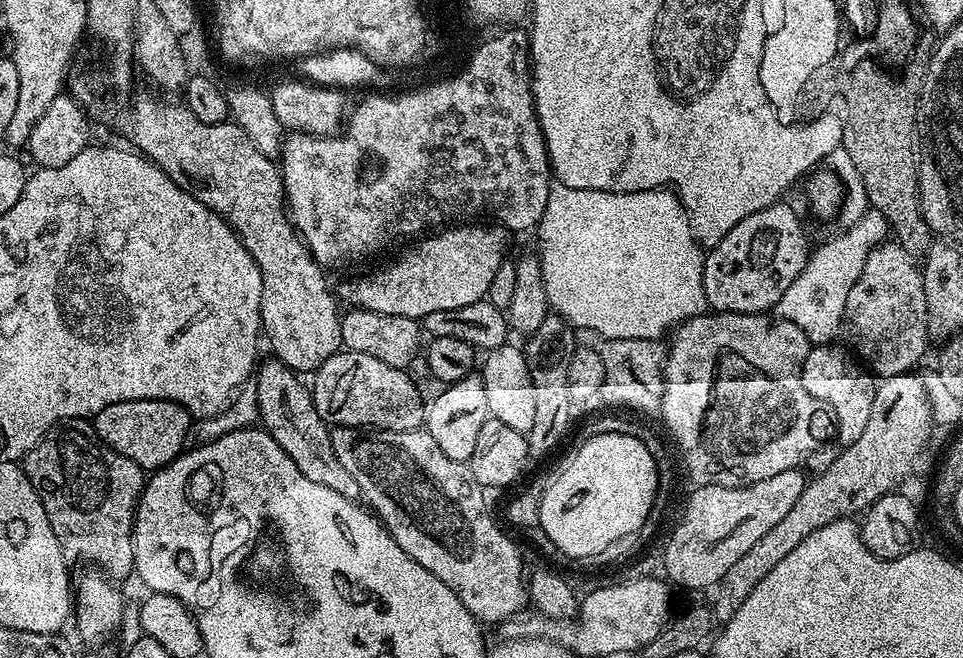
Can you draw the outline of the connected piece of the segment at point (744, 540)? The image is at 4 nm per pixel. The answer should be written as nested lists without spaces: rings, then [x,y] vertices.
[[[800,468],[782,470],[782,474],[766,478],[766,482],[745,488],[713,484],[693,487],[684,504],[684,517],[677,522],[664,548],[663,575],[673,585],[711,589],[720,581],[722,574],[726,574],[726,570],[730,570],[730,566],[742,558],[742,554],[754,547],[754,542],[760,541],[762,534],[774,530],[774,526],[778,526],[778,522],[790,514],[806,483],[806,476],[802,473]]]

